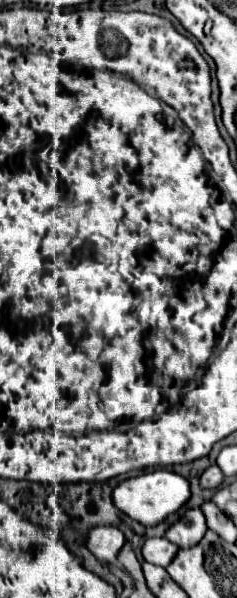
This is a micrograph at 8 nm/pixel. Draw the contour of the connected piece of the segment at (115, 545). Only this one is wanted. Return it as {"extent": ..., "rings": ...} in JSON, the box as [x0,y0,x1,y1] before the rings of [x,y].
{"extent":[86,526,124,562],"rings":[[[98,526],[90,530],[86,546],[98,560],[110,562],[116,560],[120,548],[124,546],[124,534],[114,526]]]}

